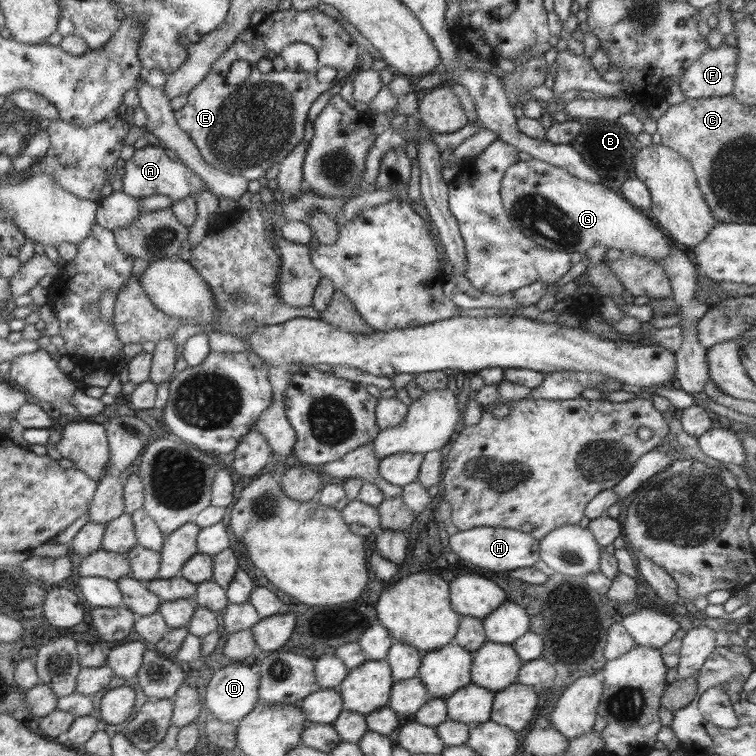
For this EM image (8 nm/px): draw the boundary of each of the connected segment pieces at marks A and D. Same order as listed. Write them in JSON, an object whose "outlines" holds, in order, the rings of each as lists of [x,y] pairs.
{"outlines":[[[[148,144],[135,149],[123,166],[122,191],[133,197],[164,194],[174,203],[187,197],[196,198],[197,191],[201,191],[203,187],[203,180],[193,170],[189,170],[178,158],[169,159],[164,147],[160,145]]],[[[233,661],[219,667],[205,684],[204,706],[217,720],[237,723],[258,703],[258,684],[254,666]]]]}

